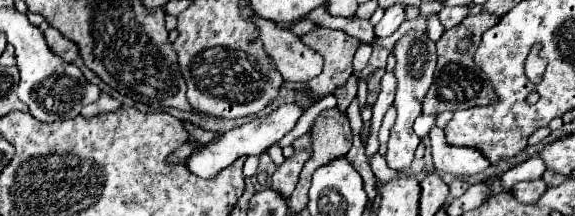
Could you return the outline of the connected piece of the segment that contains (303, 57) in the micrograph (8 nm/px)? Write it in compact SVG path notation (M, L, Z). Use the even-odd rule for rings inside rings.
M255 21L255 25L259 25L259 37L263 37L263 45L285 81L311 81L321 73L323 57L309 49L297 35L271 25L271 21Z

